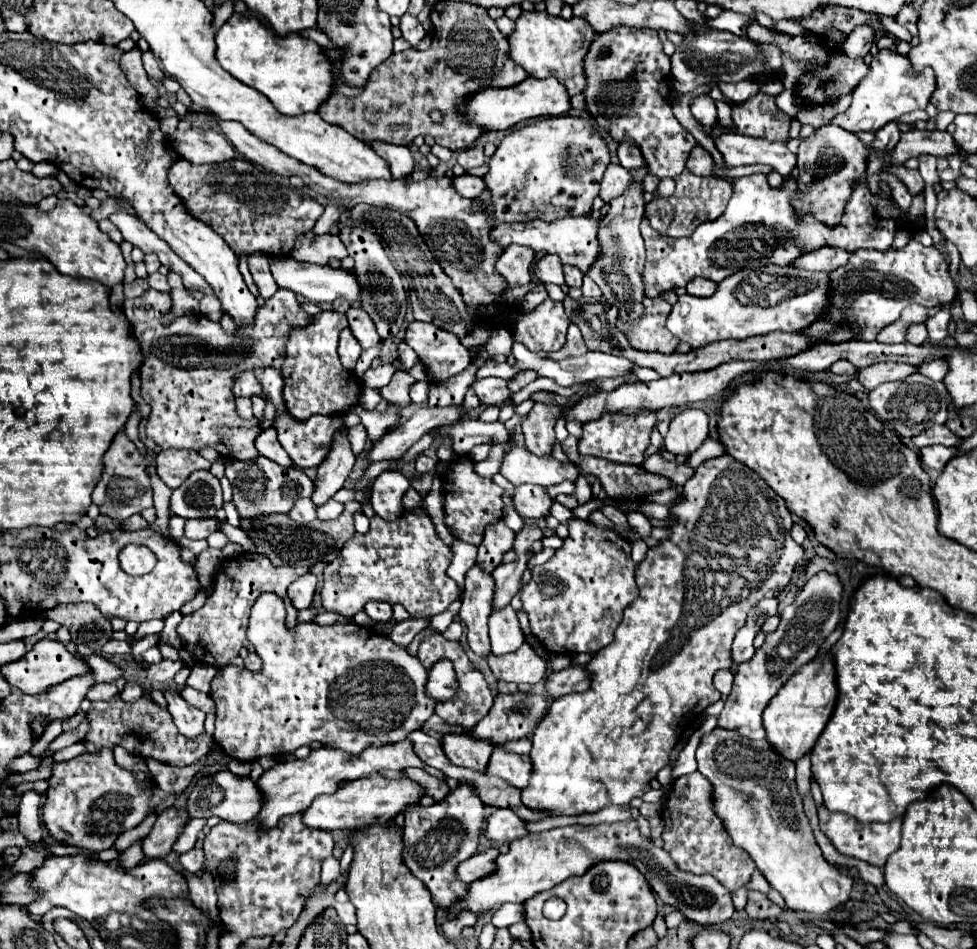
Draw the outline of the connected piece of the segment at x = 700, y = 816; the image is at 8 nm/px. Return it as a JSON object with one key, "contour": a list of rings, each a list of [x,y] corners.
{"contour":[[[701,774],[683,776],[679,778],[679,782],[675,782],[673,790],[663,800],[663,850],[671,856],[679,870],[691,874],[711,874],[729,892],[735,892],[751,880],[757,864],[743,848],[737,848],[733,844],[731,836],[723,826],[723,820],[713,810],[715,796],[711,790],[711,782]]]}

